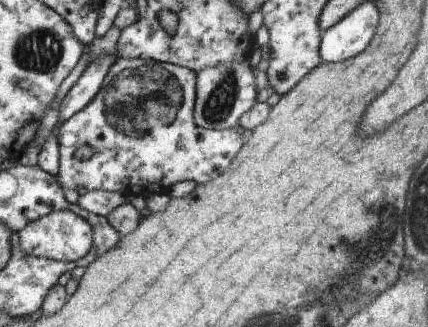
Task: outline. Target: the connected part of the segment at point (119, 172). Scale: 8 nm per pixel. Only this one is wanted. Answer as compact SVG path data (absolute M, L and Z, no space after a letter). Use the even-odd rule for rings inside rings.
M120 57L112 66L96 99L58 128L60 171L57 178L60 185L65 190L119 191L127 197L132 194L146 198L169 192L174 184L184 180L207 184L229 170L231 162L244 147L243 138L235 128L224 131L204 129L196 123L197 75L192 68L173 63ZM87 146L94 152L92 157L78 157L78 150Z

